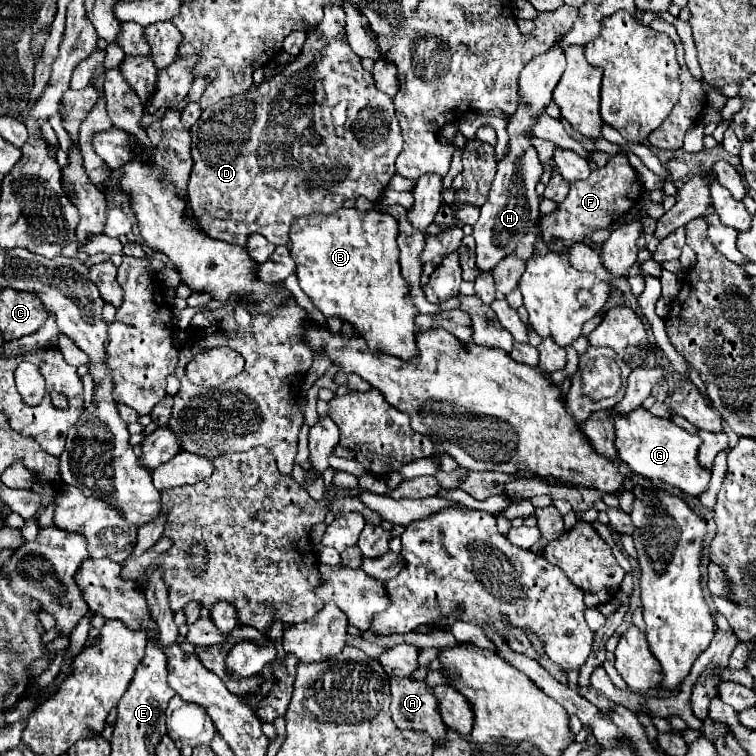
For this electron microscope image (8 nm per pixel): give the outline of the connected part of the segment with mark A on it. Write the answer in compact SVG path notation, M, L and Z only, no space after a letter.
M390 677L392 721L398 729L426 731L434 741L444 743L446 725L438 713L438 701L426 681Z

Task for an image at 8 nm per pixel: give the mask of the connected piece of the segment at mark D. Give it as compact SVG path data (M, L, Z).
M328 5L324 9L324 19L322 23L314 29L308 31L308 41L302 49L302 53L298 55L298 59L294 63L290 63L280 75L276 75L274 79L262 83L260 87L252 87L242 95L230 97L230 99L222 99L218 101L214 107L204 109L200 123L196 123L190 133L192 133L192 159L194 159L194 169L190 175L190 183L188 183L188 203L192 207L194 217L198 217L202 231L214 239L222 239L230 245L244 245L248 235L252 233L260 233L264 235L270 243L274 245L288 245L288 231L294 223L294 219L310 215L310 213L334 213L336 209L342 207L344 201L348 199L356 199L356 197L366 197L370 201L380 201L392 175L396 173L396 157L402 151L402 129L398 125L398 119L394 115L394 105L392 99L382 93L376 87L376 81L372 77L370 71L366 71L360 63L360 57L350 49L350 45L346 43L344 37L344 11L340 5Z

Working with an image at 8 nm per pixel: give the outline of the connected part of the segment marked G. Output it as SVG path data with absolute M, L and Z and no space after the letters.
M642 407L632 411L630 415L612 413L612 421L616 429L618 457L628 463L636 475L642 475L650 481L662 481L670 487L678 487L690 497L700 497L708 489L710 471L698 461L698 447L702 443L698 435L690 435L668 419L658 419Z

